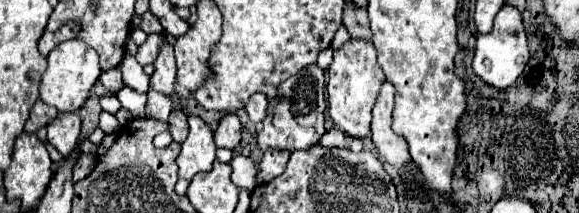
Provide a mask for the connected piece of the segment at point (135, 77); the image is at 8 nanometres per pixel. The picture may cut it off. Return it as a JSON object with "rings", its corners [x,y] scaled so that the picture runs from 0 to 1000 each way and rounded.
{"rings":[[[216,254],[206,319],[212,338],[212,385],[226,404],[233,432],[250,441],[257,423],[257,357],[247,338],[247,310],[240,310],[240,291],[230,263]]]}

